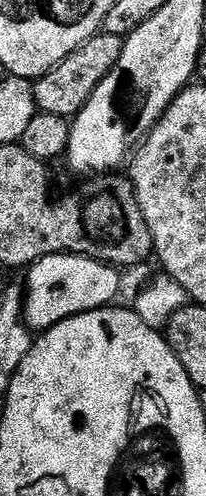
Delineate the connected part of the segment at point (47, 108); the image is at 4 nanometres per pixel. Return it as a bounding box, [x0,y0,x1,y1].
[32,32,124,120]

